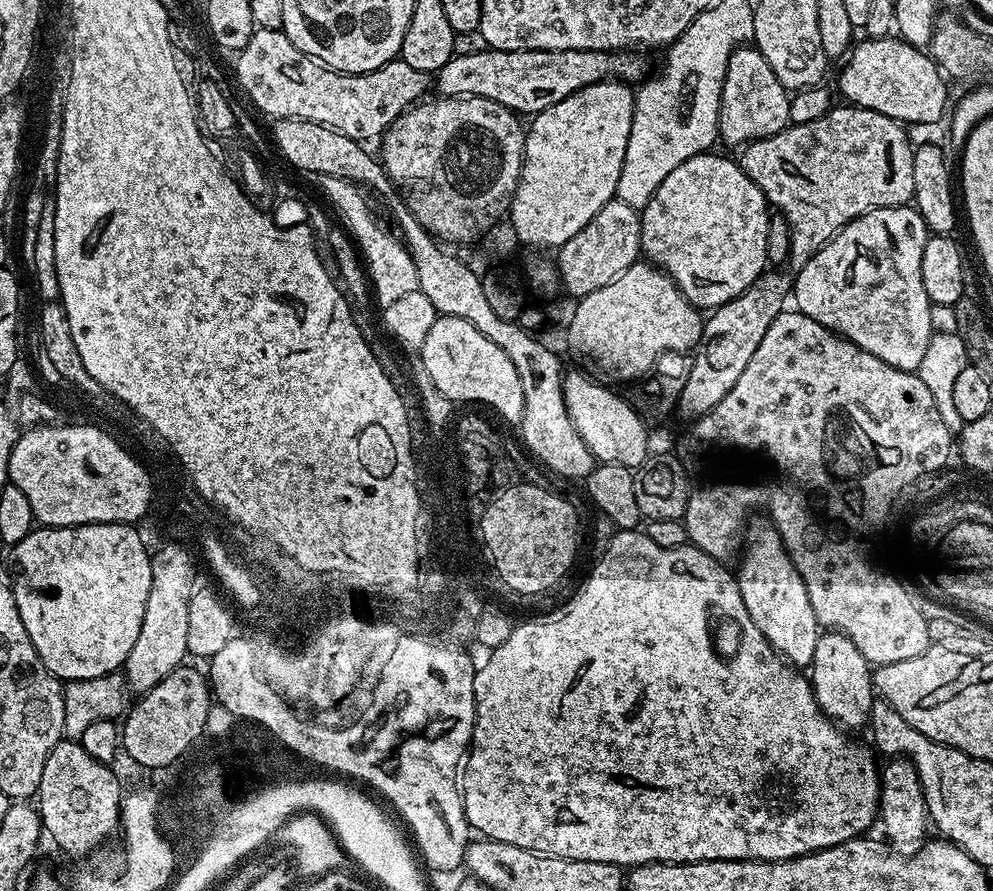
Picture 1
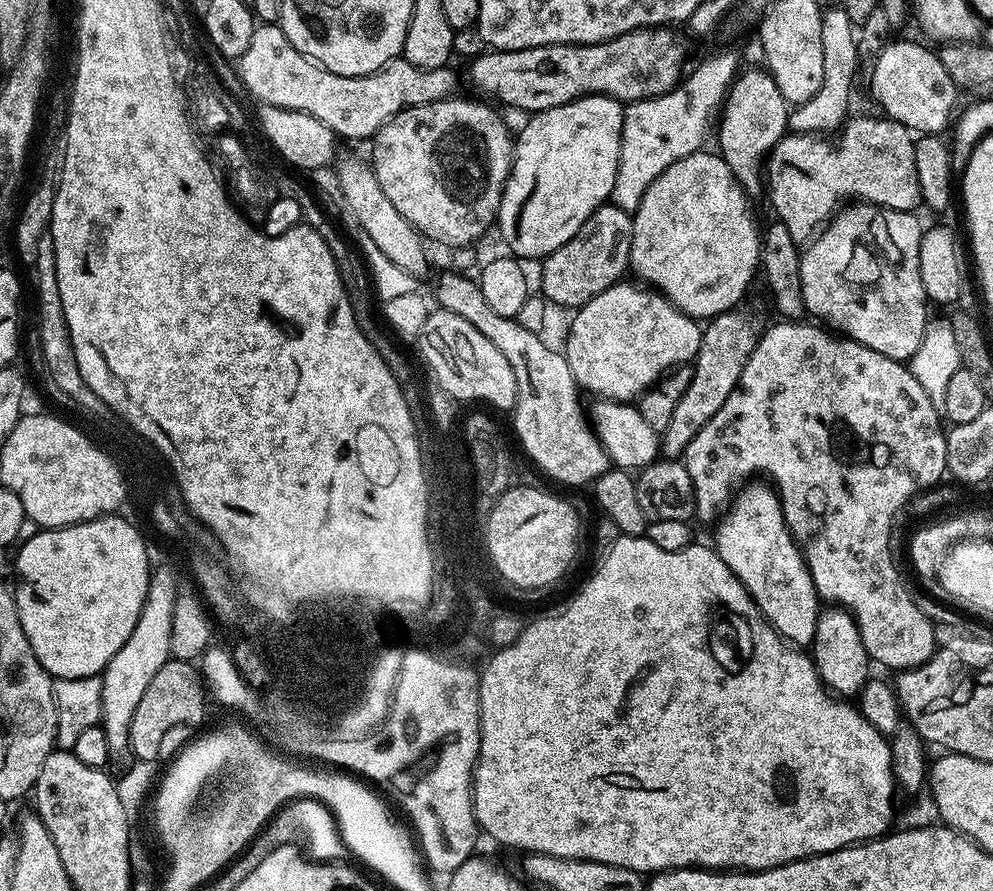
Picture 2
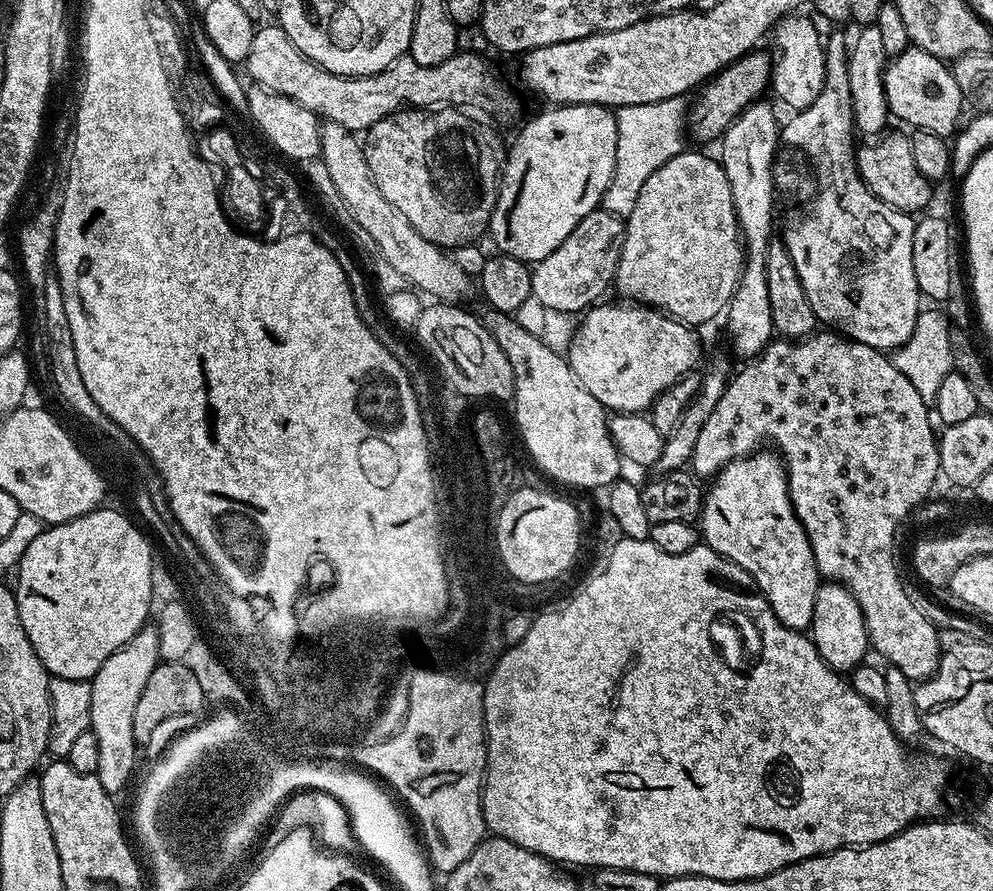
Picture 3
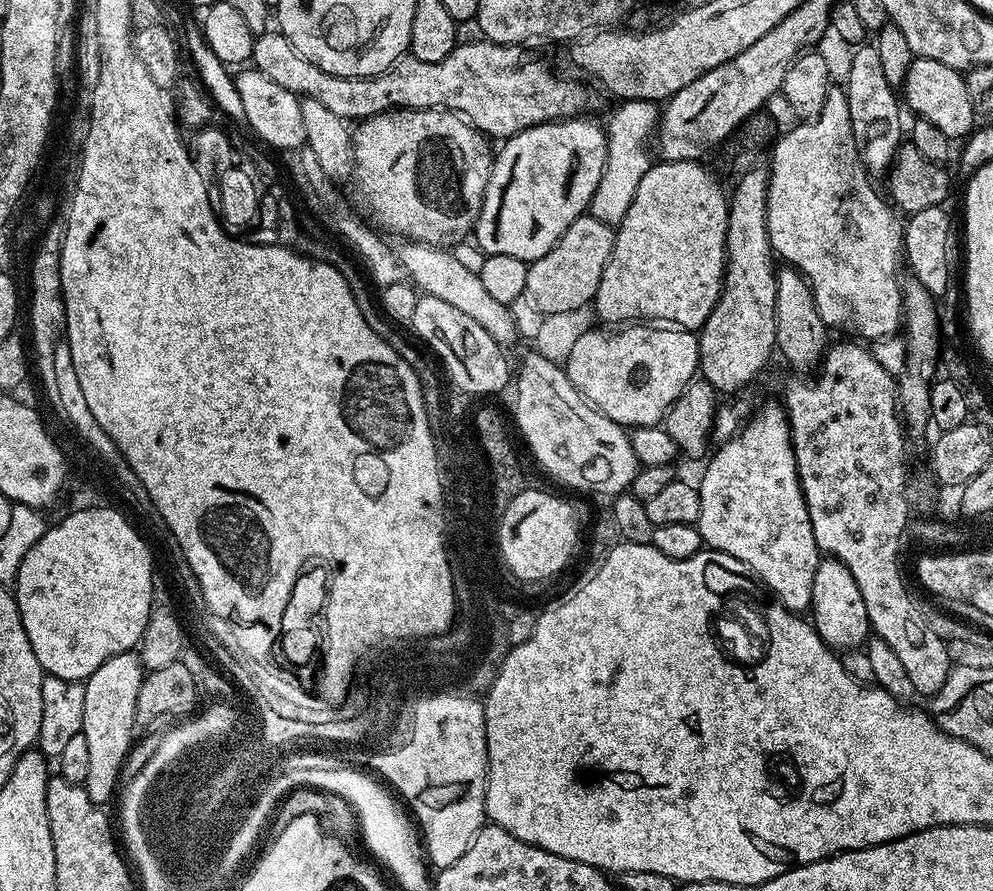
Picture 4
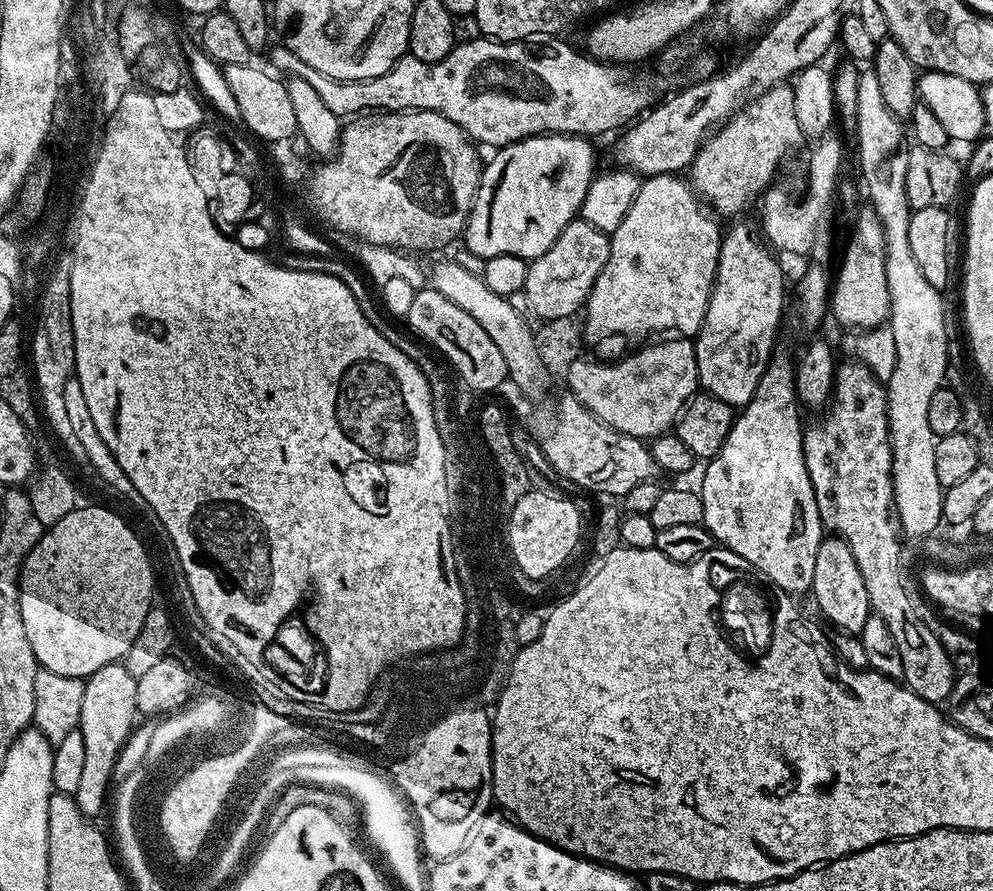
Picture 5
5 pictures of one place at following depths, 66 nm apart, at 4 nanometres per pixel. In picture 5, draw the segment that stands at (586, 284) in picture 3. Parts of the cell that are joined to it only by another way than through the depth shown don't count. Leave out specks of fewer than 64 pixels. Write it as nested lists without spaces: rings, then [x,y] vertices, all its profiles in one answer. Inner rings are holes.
[[[577,218],[569,222],[562,234],[558,234],[554,246],[550,246],[546,254],[529,263],[523,291],[528,311],[537,316],[537,321],[575,317],[583,309],[598,274],[602,274],[602,266],[608,261],[609,239],[609,233]]]

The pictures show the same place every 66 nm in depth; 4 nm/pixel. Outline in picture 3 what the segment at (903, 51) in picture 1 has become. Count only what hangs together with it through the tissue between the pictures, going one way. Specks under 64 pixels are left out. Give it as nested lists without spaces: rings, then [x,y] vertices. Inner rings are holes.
[[[910,46],[889,63],[884,69],[884,93],[889,113],[909,124],[909,129],[948,138],[961,127],[960,111],[966,108],[962,90],[958,90],[958,82],[954,82],[951,67],[934,58],[934,54],[926,54],[926,50]]]

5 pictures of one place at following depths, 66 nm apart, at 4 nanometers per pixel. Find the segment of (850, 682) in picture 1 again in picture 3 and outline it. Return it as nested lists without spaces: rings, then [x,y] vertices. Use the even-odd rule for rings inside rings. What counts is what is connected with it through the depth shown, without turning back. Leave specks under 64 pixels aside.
[[[821,583],[818,594],[814,598],[814,618],[810,625],[810,639],[820,657],[835,672],[848,674],[859,664],[865,663],[867,656],[864,655],[870,652],[870,645],[862,606],[858,606],[854,594],[845,584]]]

